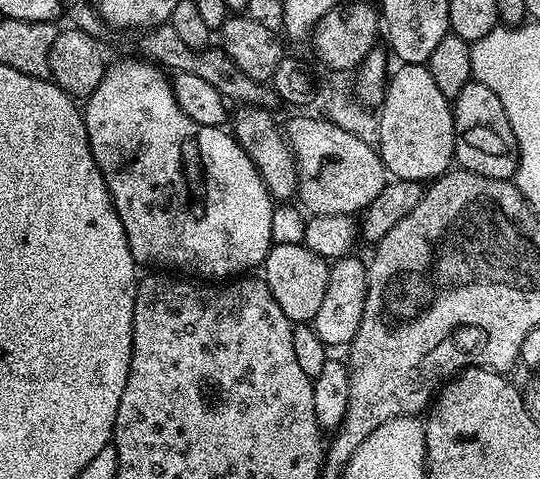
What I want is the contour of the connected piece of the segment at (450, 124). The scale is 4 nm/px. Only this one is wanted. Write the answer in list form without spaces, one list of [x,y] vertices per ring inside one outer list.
[[[396,65],[387,79],[383,104],[378,107],[379,159],[395,180],[430,183],[452,169],[455,162],[455,116],[452,103],[441,91],[426,65]]]

